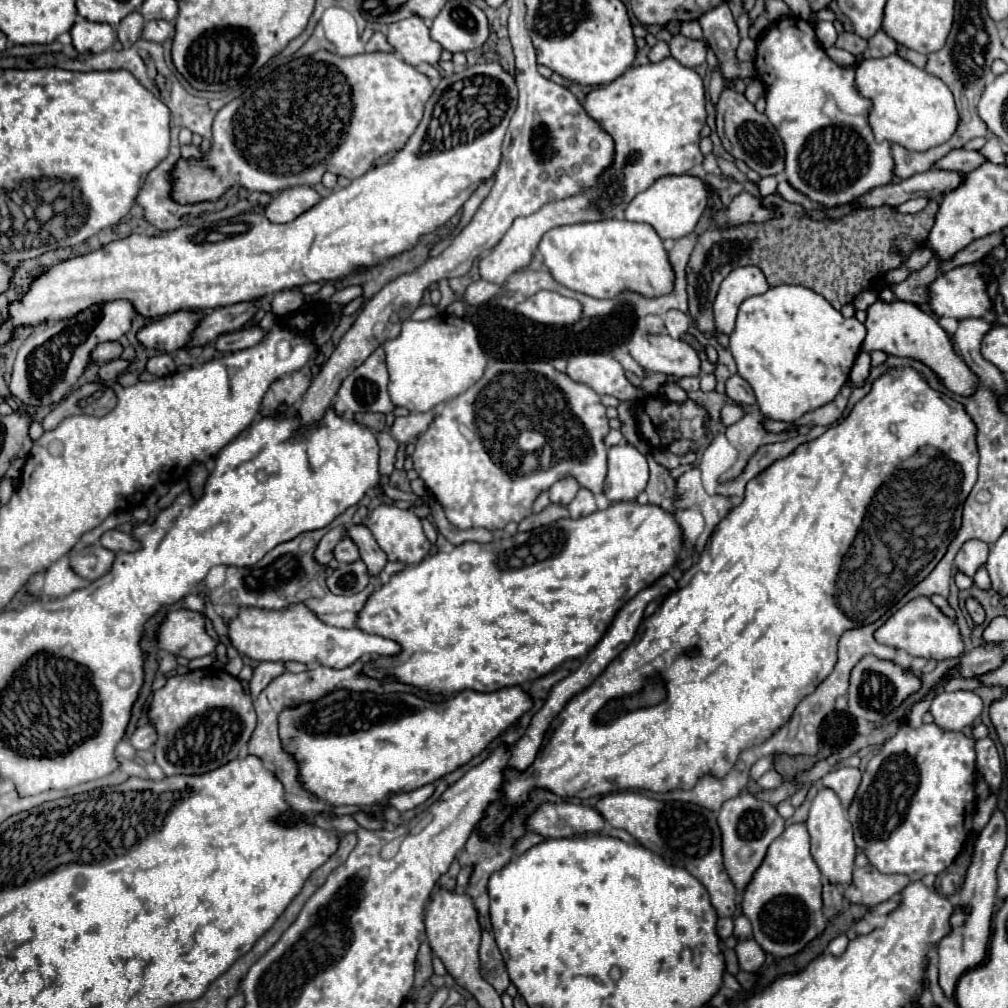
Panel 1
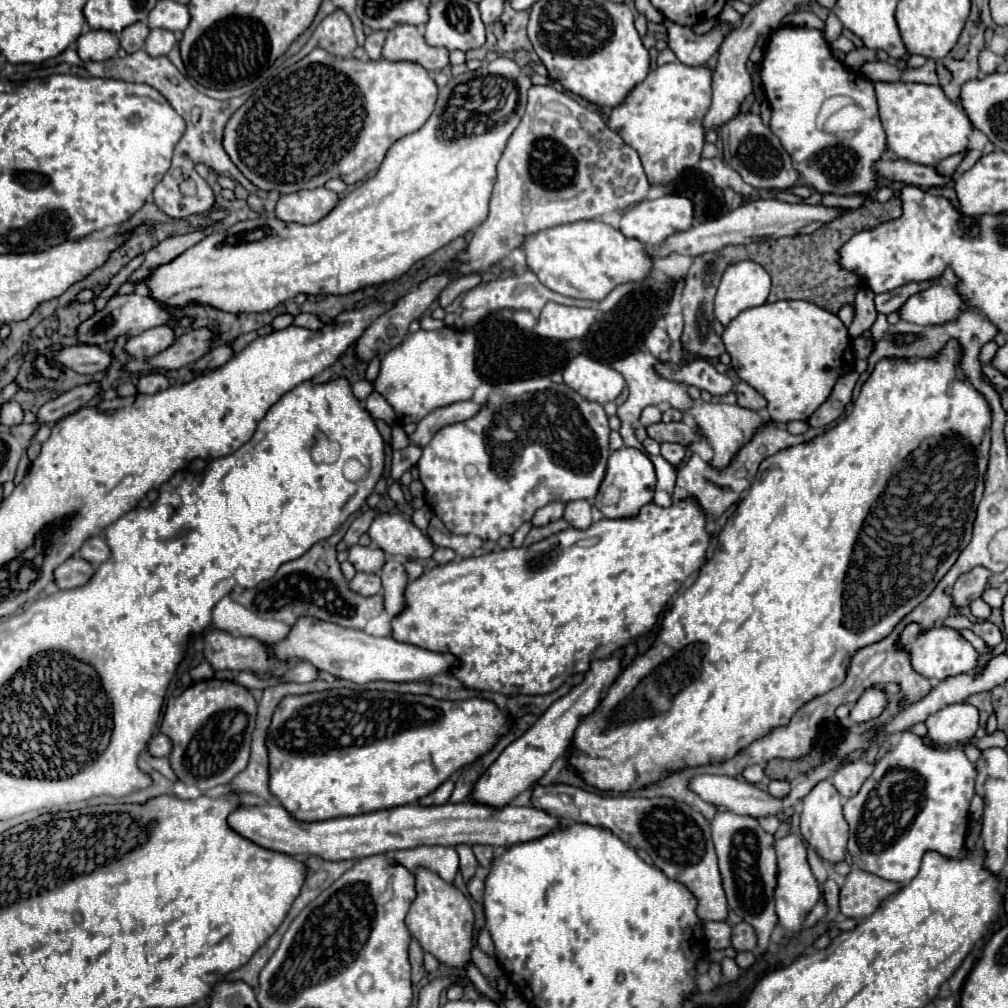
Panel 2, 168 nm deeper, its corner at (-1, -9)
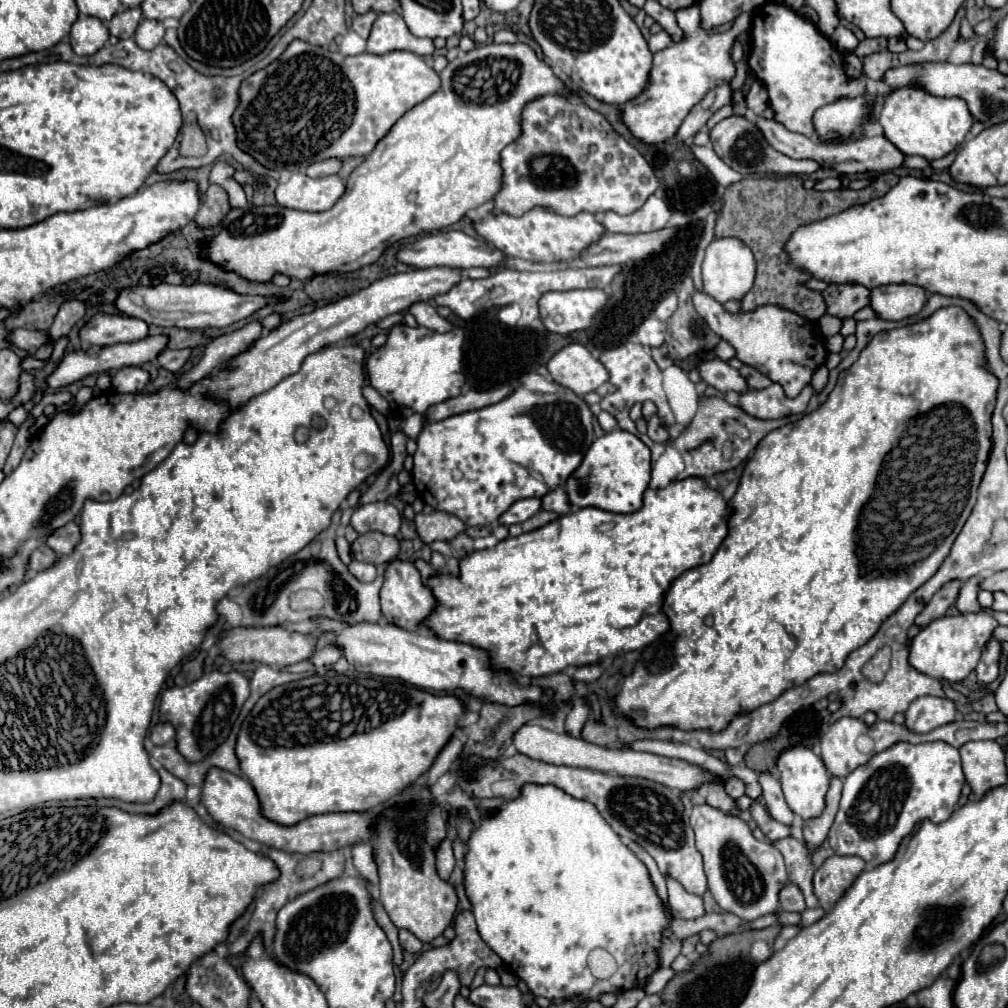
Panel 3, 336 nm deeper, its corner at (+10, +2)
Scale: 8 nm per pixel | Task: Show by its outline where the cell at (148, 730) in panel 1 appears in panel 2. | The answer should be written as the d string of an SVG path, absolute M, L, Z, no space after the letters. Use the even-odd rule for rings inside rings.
M157 734L149 742L149 754L151 756L169 756L171 748L173 748L173 744L171 744L169 736L165 736L165 734Z

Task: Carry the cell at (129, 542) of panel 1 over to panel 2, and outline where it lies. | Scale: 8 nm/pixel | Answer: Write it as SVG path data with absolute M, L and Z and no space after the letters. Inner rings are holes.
M91 536L85 540L85 544L79 550L79 556L85 558L89 564L99 566L103 560L107 560L107 542L101 536Z

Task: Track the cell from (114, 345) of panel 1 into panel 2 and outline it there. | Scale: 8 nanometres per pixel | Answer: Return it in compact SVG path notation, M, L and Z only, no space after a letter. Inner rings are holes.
M65 346L53 352L51 362L61 364L79 374L97 374L109 366L111 356L97 346Z

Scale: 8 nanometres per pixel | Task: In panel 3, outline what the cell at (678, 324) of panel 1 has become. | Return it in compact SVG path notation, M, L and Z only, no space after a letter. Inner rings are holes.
M672 293L672 295L668 295L666 299L662 299L662 301L658 303L658 307L654 309L654 315L656 315L660 321L666 321L674 311L676 311L676 295Z

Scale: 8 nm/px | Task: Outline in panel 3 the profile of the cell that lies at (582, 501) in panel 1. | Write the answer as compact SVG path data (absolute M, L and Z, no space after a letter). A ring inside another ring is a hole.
M558 487L554 491L550 491L548 495L542 497L542 509L546 511L556 511L560 515L570 513L572 505L568 505L568 493L564 493L564 487Z

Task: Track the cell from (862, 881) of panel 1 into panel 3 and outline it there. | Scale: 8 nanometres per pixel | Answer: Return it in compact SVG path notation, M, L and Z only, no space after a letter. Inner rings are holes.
M828 857L814 875L814 893L820 905L830 911L832 905L852 887L852 883L864 869L866 861L860 857Z

